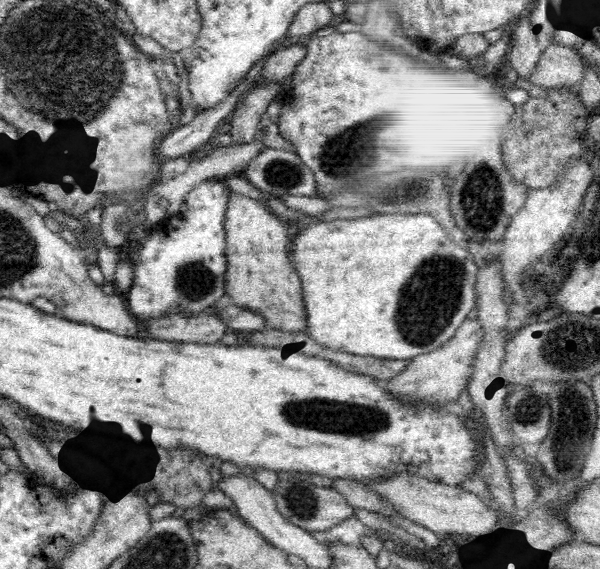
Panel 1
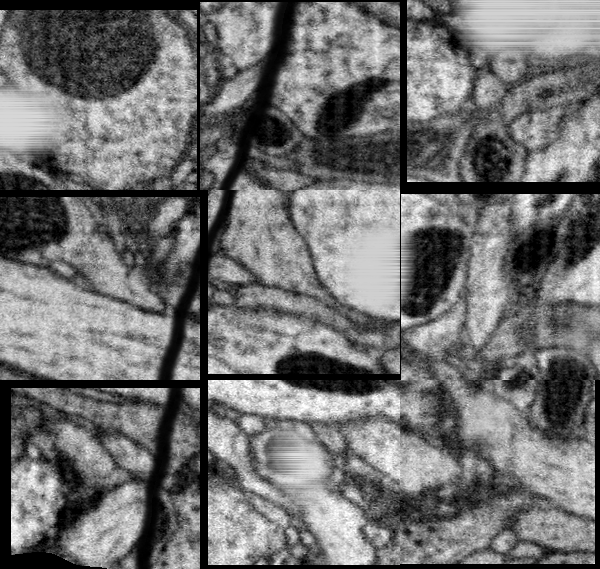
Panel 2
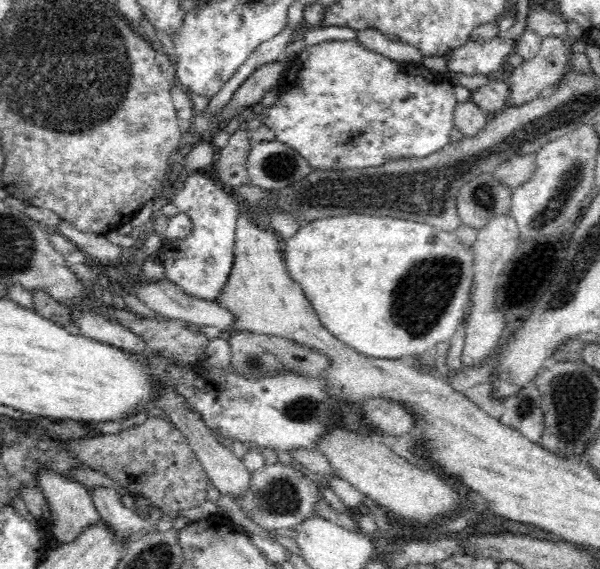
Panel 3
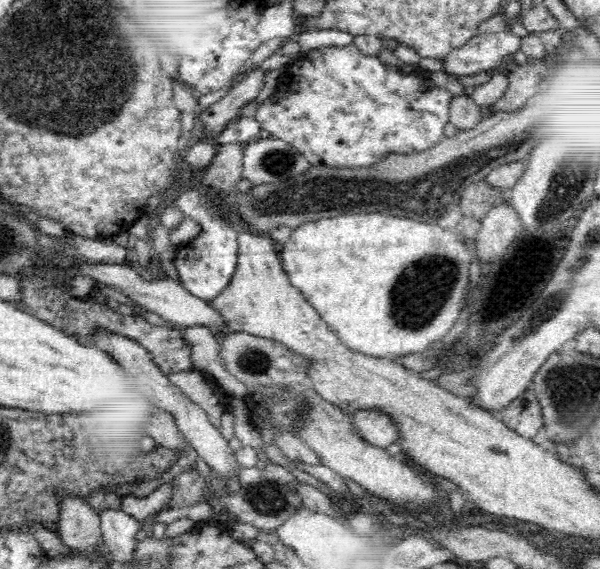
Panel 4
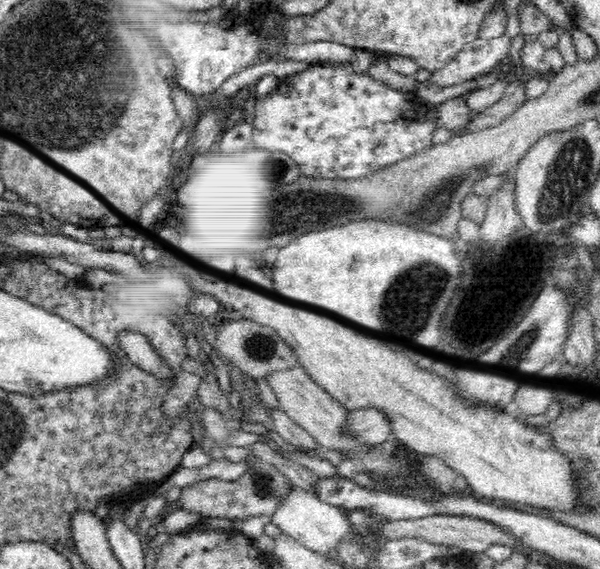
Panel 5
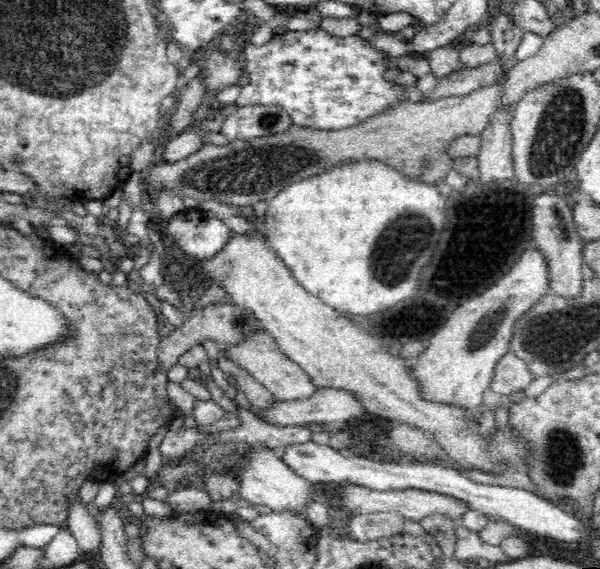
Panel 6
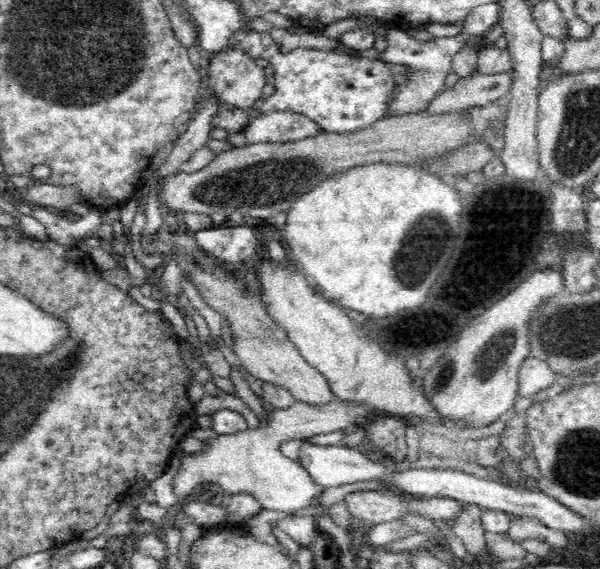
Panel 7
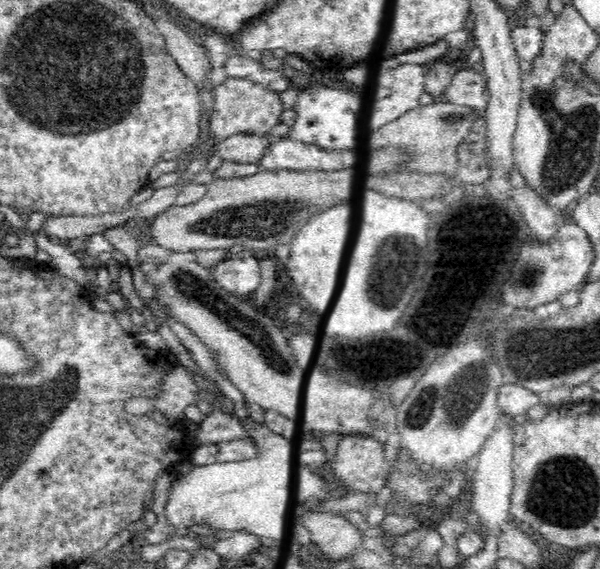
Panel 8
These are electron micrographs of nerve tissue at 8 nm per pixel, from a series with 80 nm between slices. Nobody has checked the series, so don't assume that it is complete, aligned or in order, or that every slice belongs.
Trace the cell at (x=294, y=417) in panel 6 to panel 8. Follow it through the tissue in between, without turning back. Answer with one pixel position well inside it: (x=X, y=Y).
(x=251, y=496)

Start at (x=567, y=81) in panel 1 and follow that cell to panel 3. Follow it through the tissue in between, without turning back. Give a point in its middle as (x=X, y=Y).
(x=534, y=78)

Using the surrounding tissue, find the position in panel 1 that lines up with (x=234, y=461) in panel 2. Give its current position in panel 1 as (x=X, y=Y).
(x=246, y=506)

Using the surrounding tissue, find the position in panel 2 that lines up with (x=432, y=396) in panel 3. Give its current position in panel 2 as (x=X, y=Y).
(x=428, y=368)

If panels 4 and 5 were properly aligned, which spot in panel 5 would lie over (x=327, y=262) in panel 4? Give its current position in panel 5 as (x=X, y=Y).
(x=321, y=276)

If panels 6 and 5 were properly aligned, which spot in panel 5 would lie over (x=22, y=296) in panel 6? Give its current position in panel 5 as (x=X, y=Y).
(x=42, y=322)

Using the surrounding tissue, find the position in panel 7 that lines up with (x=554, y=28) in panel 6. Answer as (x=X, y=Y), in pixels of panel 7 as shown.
(x=575, y=32)

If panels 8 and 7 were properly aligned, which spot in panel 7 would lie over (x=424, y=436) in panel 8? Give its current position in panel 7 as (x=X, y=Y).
(x=444, y=409)

